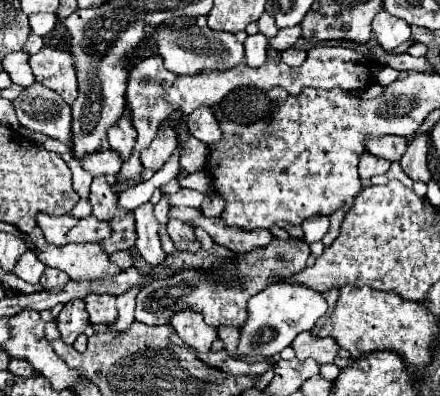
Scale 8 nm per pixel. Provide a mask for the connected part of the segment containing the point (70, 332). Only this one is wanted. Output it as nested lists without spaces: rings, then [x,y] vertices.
[[[68,301],[62,309],[62,313],[56,319],[58,323],[58,331],[62,335],[62,341],[68,345],[74,343],[74,339],[84,333],[84,329],[88,327],[88,317],[86,317],[86,309],[84,309],[84,301]]]

